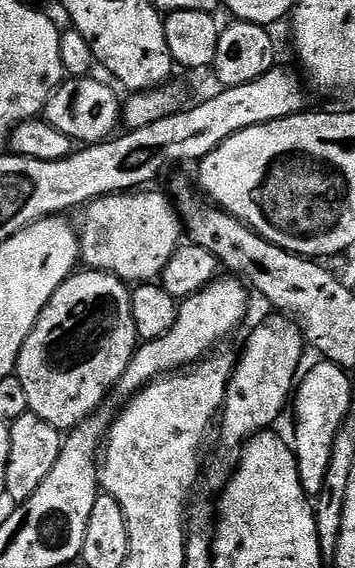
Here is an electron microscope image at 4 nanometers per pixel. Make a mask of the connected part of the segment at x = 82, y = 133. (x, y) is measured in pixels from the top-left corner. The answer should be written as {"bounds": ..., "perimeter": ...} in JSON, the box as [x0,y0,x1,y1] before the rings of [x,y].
{"bounds":[44,76,124,144],"perimeter":[[[98,76],[67,77],[48,100],[44,111],[45,122],[52,124],[52,128],[60,128],[60,132],[68,135],[75,144],[105,142],[115,137],[119,129],[117,126],[122,122],[124,102],[121,97],[118,99],[119,91],[109,81],[106,82],[101,82]]]}

